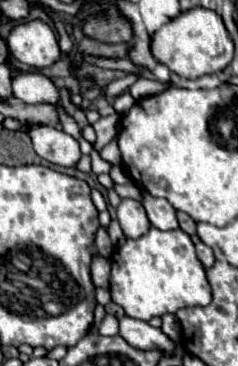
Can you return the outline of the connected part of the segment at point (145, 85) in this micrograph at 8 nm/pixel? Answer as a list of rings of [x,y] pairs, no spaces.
[[[139,78],[131,87],[130,93],[133,98],[141,100],[143,98],[158,94],[167,89],[168,85],[162,84],[158,81],[149,80],[145,78]]]

